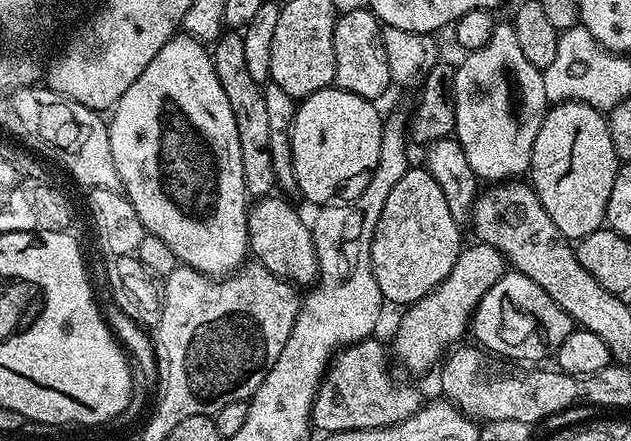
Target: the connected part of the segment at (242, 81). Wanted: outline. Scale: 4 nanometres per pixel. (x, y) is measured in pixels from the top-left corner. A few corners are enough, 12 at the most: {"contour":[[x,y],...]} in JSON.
{"contour":[[225,32],[211,46],[227,92],[245,193],[272,195],[271,120],[262,83],[243,60],[243,40]]}

